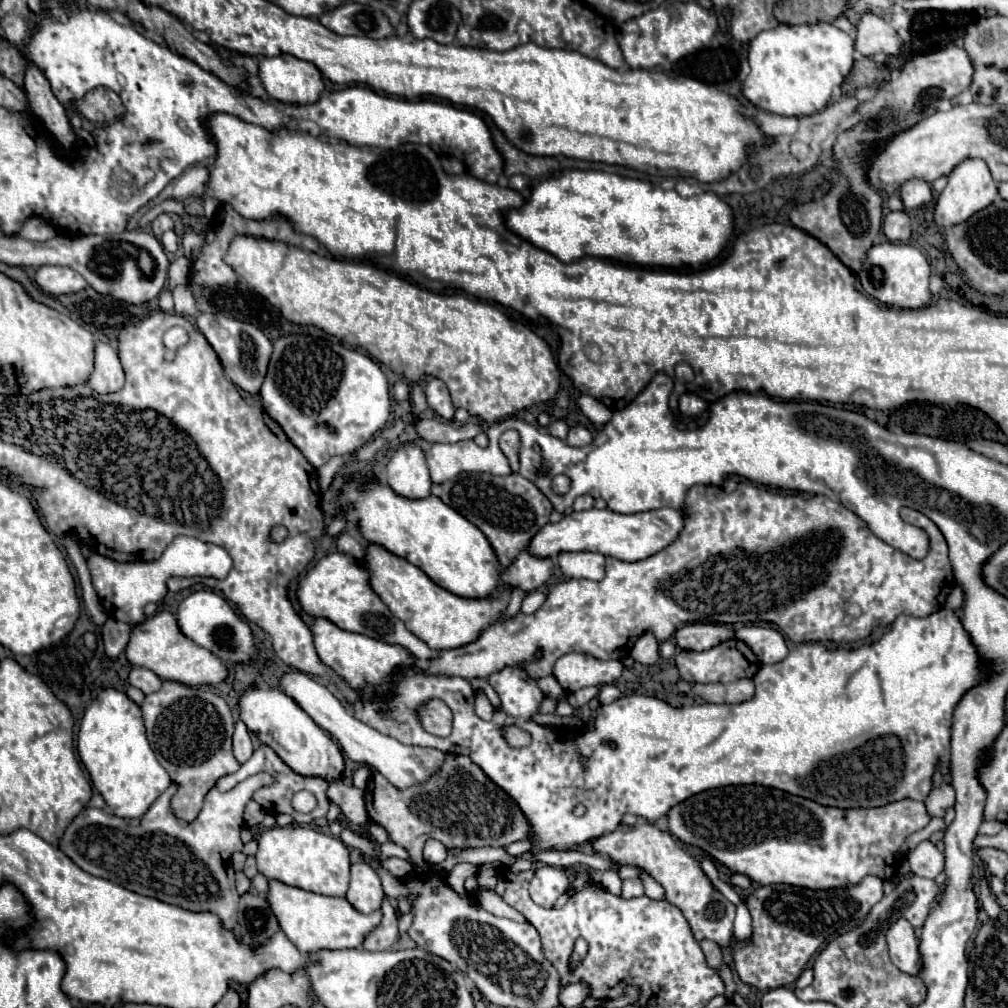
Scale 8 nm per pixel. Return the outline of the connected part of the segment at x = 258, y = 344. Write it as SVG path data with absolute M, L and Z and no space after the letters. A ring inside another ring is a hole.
M204 312L196 318L196 326L204 334L204 338L210 342L214 352L218 354L224 374L242 390L246 390L250 394L258 394L260 384L266 376L270 354L272 354L272 342L264 336L264 332L248 322L240 322L230 316L204 314Z

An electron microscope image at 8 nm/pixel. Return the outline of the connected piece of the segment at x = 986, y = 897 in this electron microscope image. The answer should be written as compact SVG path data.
M980 868L980 904L982 904L982 910L988 914L988 918L992 918L994 922L1000 918L1000 906L988 888L984 868Z

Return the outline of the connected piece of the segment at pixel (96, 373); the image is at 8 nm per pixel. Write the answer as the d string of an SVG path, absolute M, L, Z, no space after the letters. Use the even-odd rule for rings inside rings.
M96 342L94 346L94 370L88 378L88 386L100 394L118 392L124 384L124 370L118 360L118 352L106 344Z

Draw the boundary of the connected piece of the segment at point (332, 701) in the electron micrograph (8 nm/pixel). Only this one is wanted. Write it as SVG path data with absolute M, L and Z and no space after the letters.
M284 672L278 678L278 688L288 694L322 730L326 730L332 738L336 738L344 750L344 754L358 764L372 764L384 778L388 778L396 788L408 788L416 782L424 782L432 772L440 768L444 762L444 752L436 748L418 748L400 744L396 738L380 734L368 724L356 720L322 684L314 682L304 672Z

